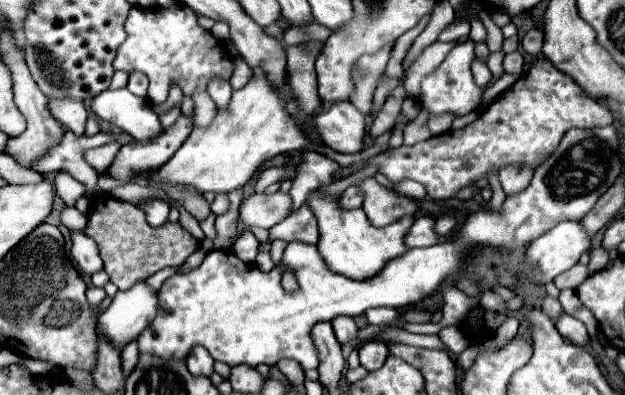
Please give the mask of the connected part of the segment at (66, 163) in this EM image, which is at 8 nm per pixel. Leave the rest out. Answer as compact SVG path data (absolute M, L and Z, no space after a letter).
M66 131L64 139L52 149L52 153L44 155L36 165L32 165L32 169L42 175L66 171L86 187L84 197L92 199L100 195L102 191L98 187L98 173L84 161L82 153L90 147L98 147L112 141L114 141L112 133L98 133L94 137L84 137L84 135L78 137L78 135L72 135L72 131Z

